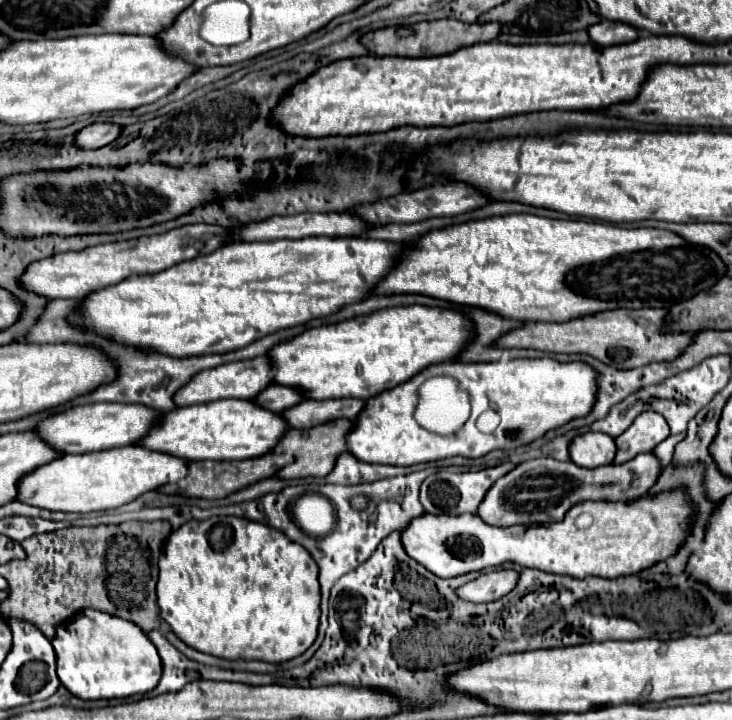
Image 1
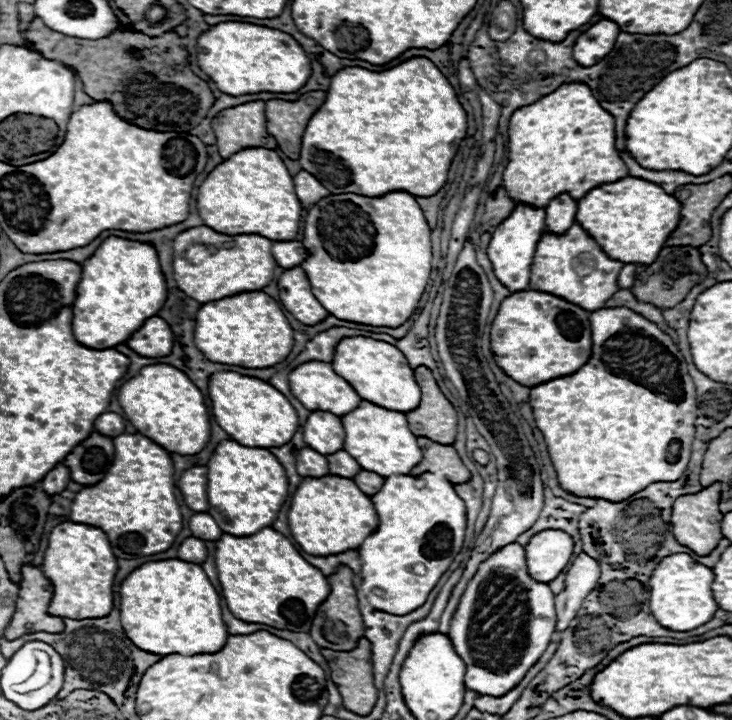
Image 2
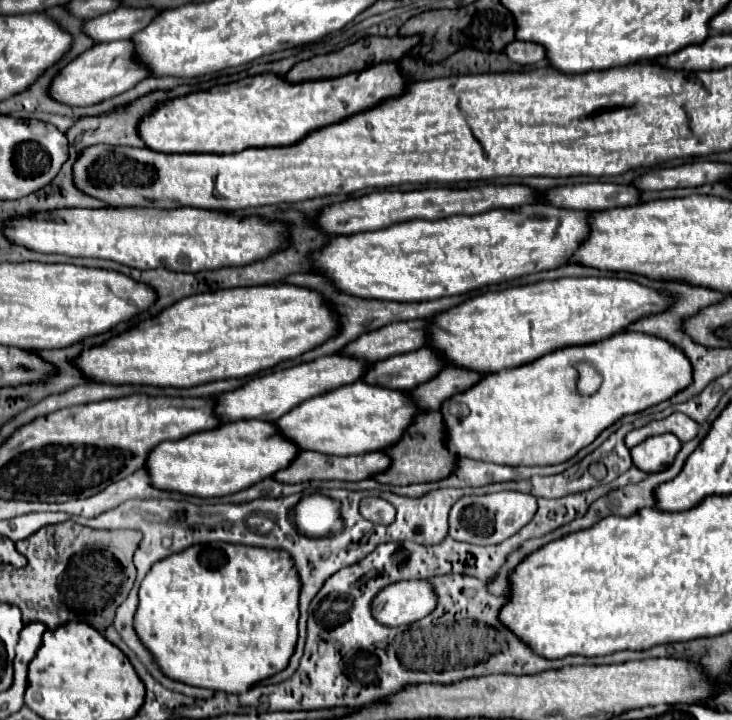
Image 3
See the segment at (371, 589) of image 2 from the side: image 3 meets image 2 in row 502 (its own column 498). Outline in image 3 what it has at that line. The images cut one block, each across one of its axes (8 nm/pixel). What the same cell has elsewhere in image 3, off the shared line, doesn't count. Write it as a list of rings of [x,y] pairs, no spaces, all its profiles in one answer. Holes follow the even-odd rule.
[[[622,332],[618,336],[610,336],[610,340],[602,340],[600,344],[584,344],[582,348],[558,348],[558,352],[548,352],[546,356],[530,364],[486,374],[478,384],[474,384],[466,392],[448,398],[440,410],[446,426],[446,446],[456,456],[496,464],[544,466],[566,462],[578,450],[594,442],[598,434],[608,426],[612,426],[618,418],[660,404],[670,396],[674,396],[676,392],[680,392],[682,388],[686,388],[690,382],[692,382],[692,366],[686,360],[686,356],[666,340],[658,340],[654,336],[646,336],[640,332]],[[584,358],[590,360],[604,376],[602,388],[594,396],[576,394],[574,364]]]

